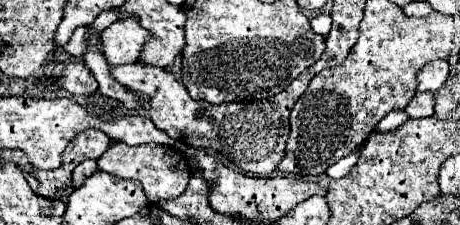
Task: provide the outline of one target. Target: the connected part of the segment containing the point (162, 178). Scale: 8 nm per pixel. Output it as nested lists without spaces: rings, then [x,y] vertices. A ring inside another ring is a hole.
[[[114,141],[108,147],[108,151],[98,159],[98,169],[106,171],[106,173],[112,173],[112,175],[118,175],[122,179],[138,179],[142,183],[142,189],[144,189],[146,197],[152,203],[166,201],[166,199],[176,199],[178,195],[184,193],[184,189],[188,187],[188,181],[192,177],[186,155],[180,153],[174,147],[166,147],[166,145],[158,145],[158,143],[130,147],[122,141]]]

